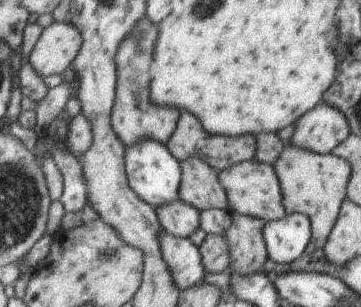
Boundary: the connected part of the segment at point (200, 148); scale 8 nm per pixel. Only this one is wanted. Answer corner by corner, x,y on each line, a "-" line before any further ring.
185,112
180,116
177,128
171,138
168,140
167,146
170,151
182,162
184,160
199,157
202,158
211,168
218,171
228,169
232,164
253,159
255,152
256,138
247,133
247,136
223,136
208,133
203,128
201,120
192,112

